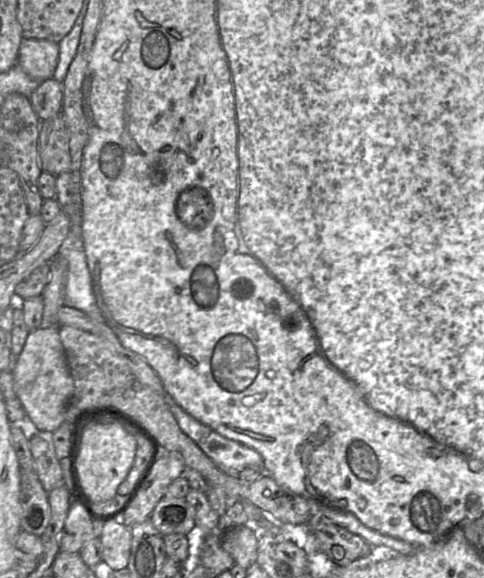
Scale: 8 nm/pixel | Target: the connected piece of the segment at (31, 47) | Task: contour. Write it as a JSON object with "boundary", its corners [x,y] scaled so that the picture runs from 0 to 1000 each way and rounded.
{"boundary":[[[91,67],[43,71],[37,111],[50,125],[83,144],[110,135],[122,104],[122,74]]]}

